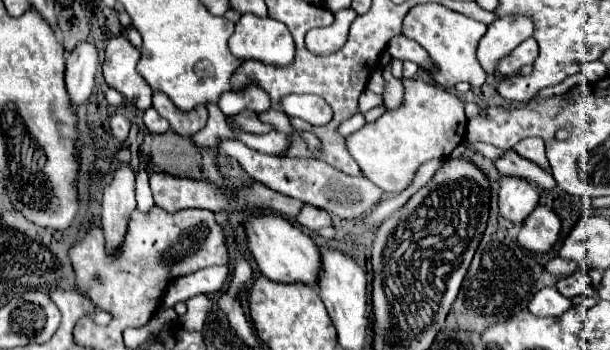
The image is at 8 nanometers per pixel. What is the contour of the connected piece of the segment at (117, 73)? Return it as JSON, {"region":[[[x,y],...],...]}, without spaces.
{"region":[[[113,36],[105,48],[103,78],[105,82],[119,90],[137,110],[147,110],[151,106],[151,86],[137,72],[139,50],[129,44],[123,36]]]}

